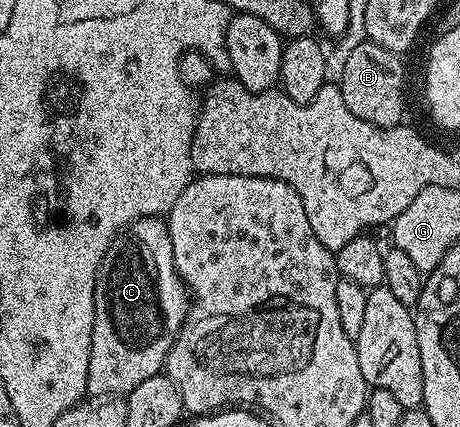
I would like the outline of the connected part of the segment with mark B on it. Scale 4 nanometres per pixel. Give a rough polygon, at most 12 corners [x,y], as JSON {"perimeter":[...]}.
{"perimeter":[[367,39],[338,84],[358,119],[405,120],[403,60]]}

